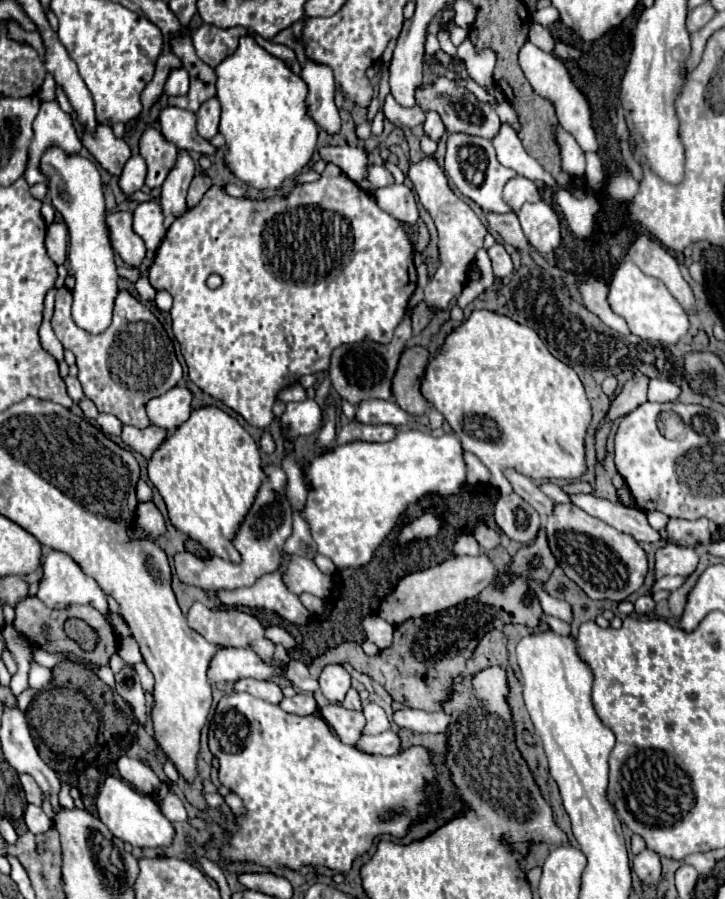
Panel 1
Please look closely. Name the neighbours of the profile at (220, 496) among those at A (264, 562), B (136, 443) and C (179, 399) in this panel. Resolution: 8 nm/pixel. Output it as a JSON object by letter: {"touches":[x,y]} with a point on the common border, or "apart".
{"A":{"touches":[239,526]},"B":{"touches":[158,445]},"C":{"touches":[182,423]}}

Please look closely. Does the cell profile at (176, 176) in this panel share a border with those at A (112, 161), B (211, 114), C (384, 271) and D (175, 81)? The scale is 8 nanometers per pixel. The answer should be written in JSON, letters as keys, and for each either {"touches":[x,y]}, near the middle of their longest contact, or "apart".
{"A":"apart","B":"apart","C":{"touches":[173,221]},"D":"apart"}

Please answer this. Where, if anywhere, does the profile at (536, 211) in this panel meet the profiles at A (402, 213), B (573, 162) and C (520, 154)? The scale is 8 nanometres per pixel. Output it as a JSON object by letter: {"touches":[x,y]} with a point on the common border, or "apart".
{"A":"apart","B":"apart","C":"apart"}

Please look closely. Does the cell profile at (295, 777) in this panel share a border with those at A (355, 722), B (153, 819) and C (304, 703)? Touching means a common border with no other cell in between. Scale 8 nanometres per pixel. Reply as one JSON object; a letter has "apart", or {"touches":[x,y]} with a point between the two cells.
{"A":{"touches":[333,730]},"B":"apart","C":{"touches":[294,713]}}

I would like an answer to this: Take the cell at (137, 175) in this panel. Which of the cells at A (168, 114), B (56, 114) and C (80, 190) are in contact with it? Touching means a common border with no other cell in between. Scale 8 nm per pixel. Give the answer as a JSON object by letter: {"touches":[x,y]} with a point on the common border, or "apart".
{"A":"apart","B":"apart","C":"apart"}

